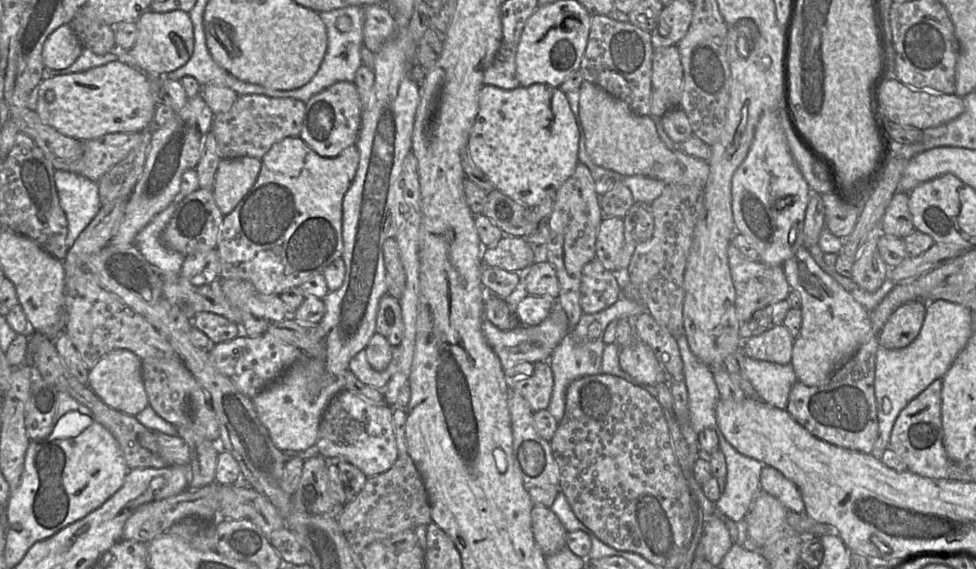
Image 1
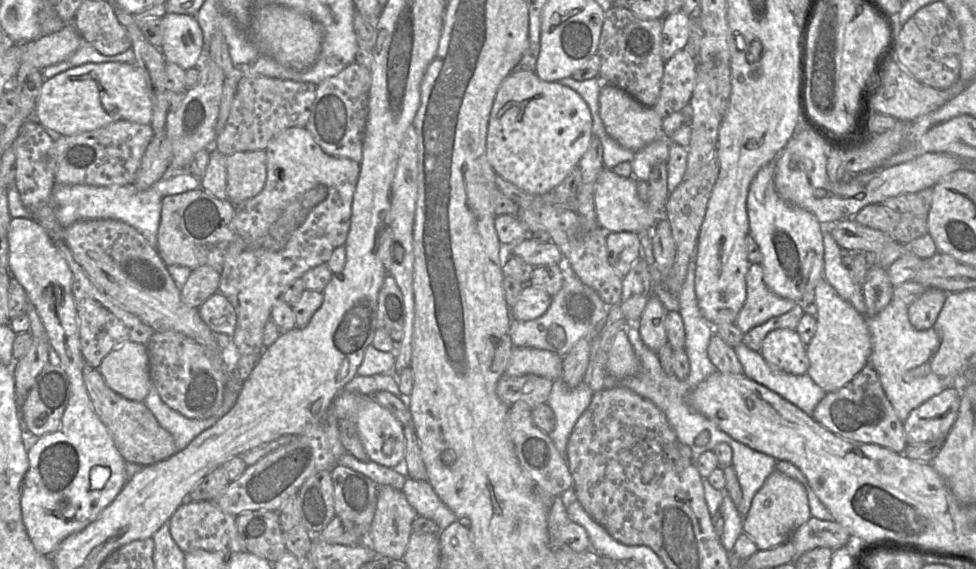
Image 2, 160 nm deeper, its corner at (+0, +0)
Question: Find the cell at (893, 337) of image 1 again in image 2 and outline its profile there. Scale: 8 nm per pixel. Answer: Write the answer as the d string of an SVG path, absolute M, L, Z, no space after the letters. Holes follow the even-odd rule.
M928 288L919 298L908 305L909 321L917 330L930 328L937 320L945 303L947 292Z

